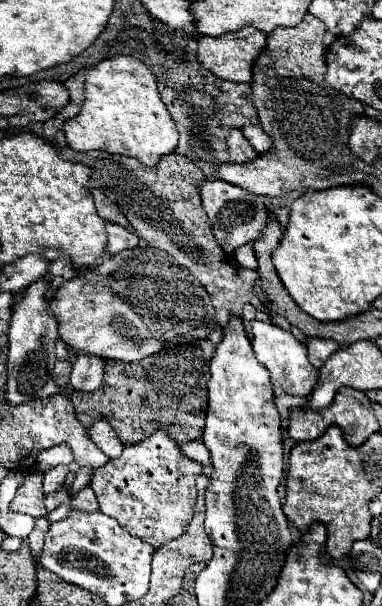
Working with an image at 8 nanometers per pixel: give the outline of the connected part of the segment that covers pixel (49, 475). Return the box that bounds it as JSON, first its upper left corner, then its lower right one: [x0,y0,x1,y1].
[43,465,69,495]

